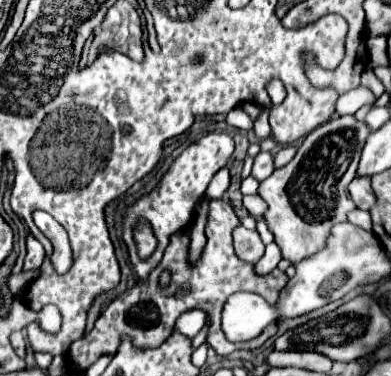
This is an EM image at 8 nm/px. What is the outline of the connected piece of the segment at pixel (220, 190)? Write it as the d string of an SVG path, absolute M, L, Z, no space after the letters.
M224 167L224 169L220 169L220 171L212 177L212 181L210 181L208 189L206 189L206 195L208 195L210 199L222 199L222 195L224 195L226 189L228 189L228 185L230 185L230 171Z

